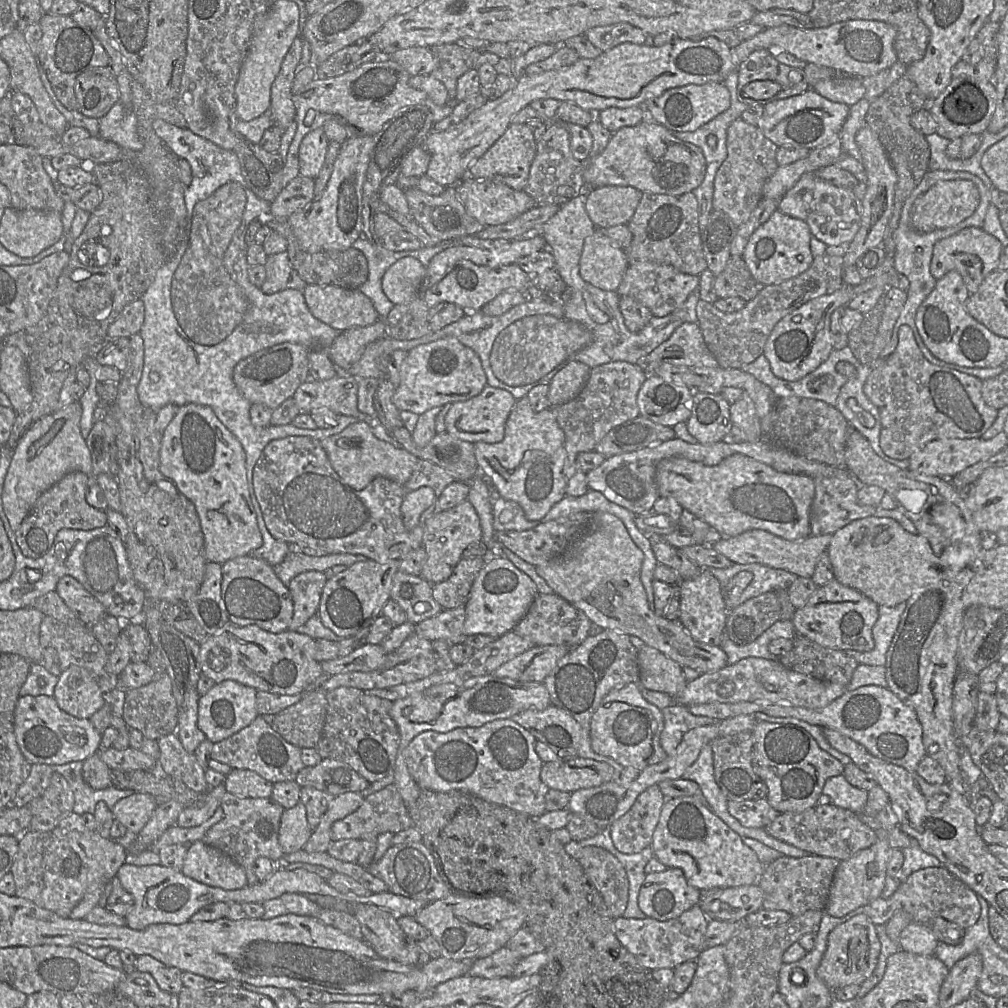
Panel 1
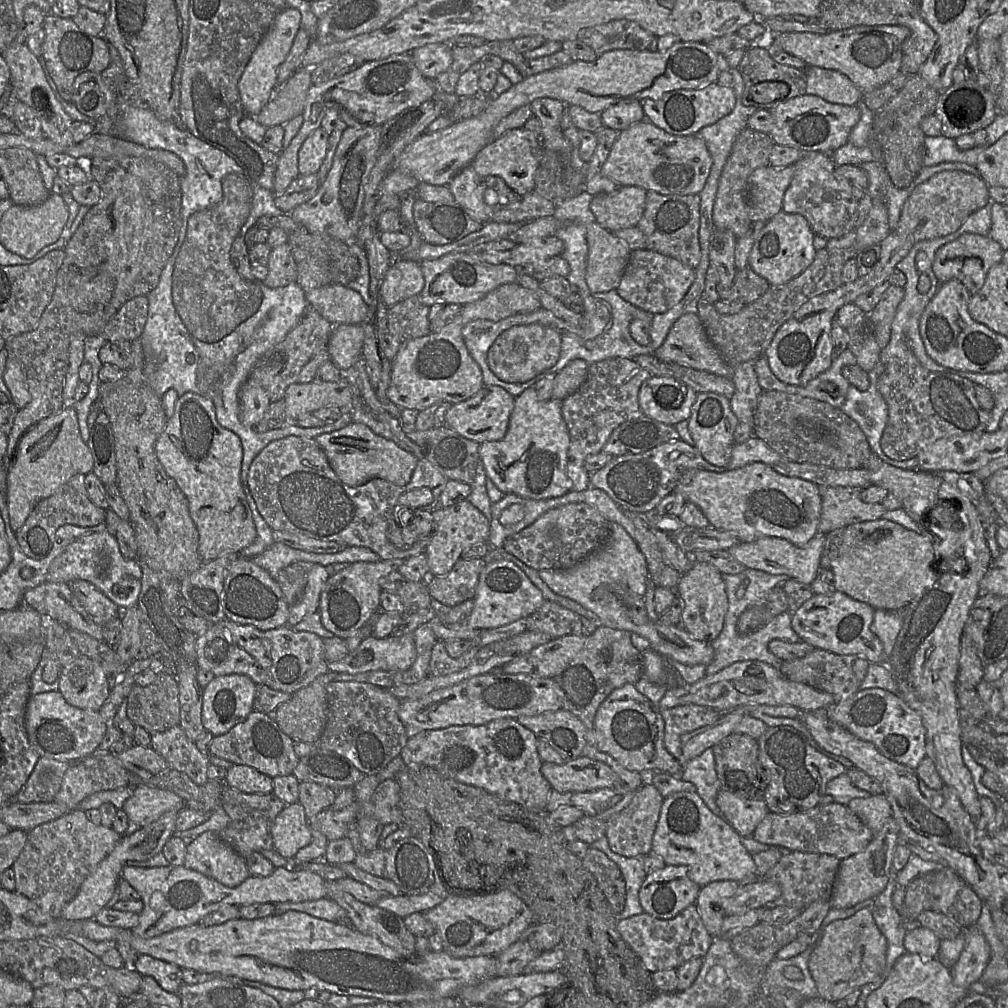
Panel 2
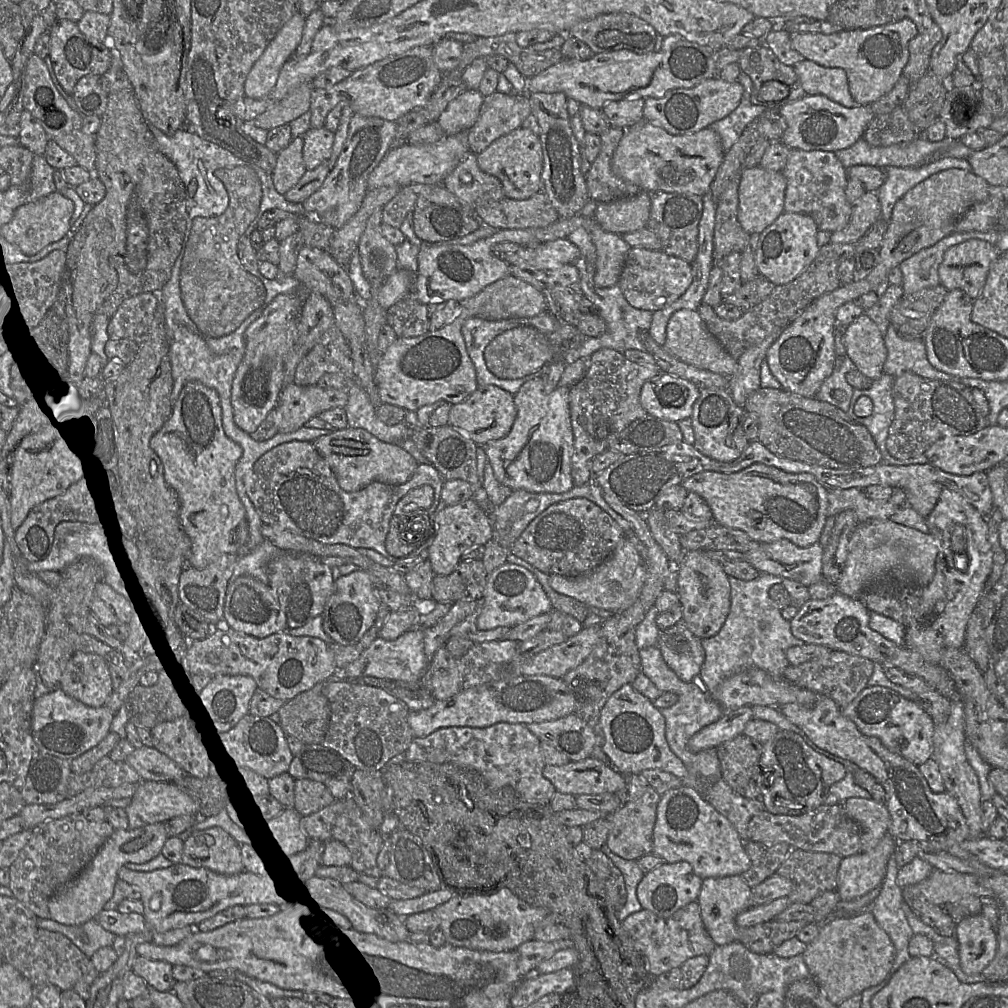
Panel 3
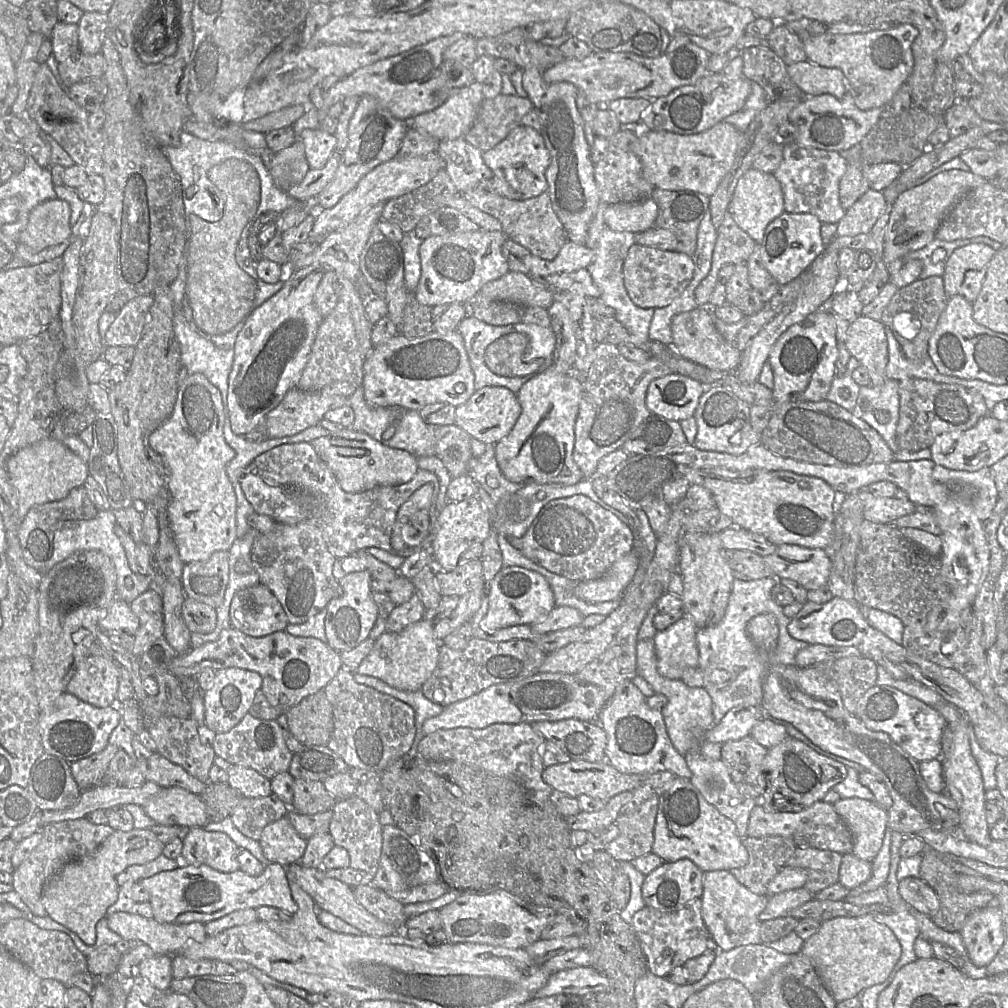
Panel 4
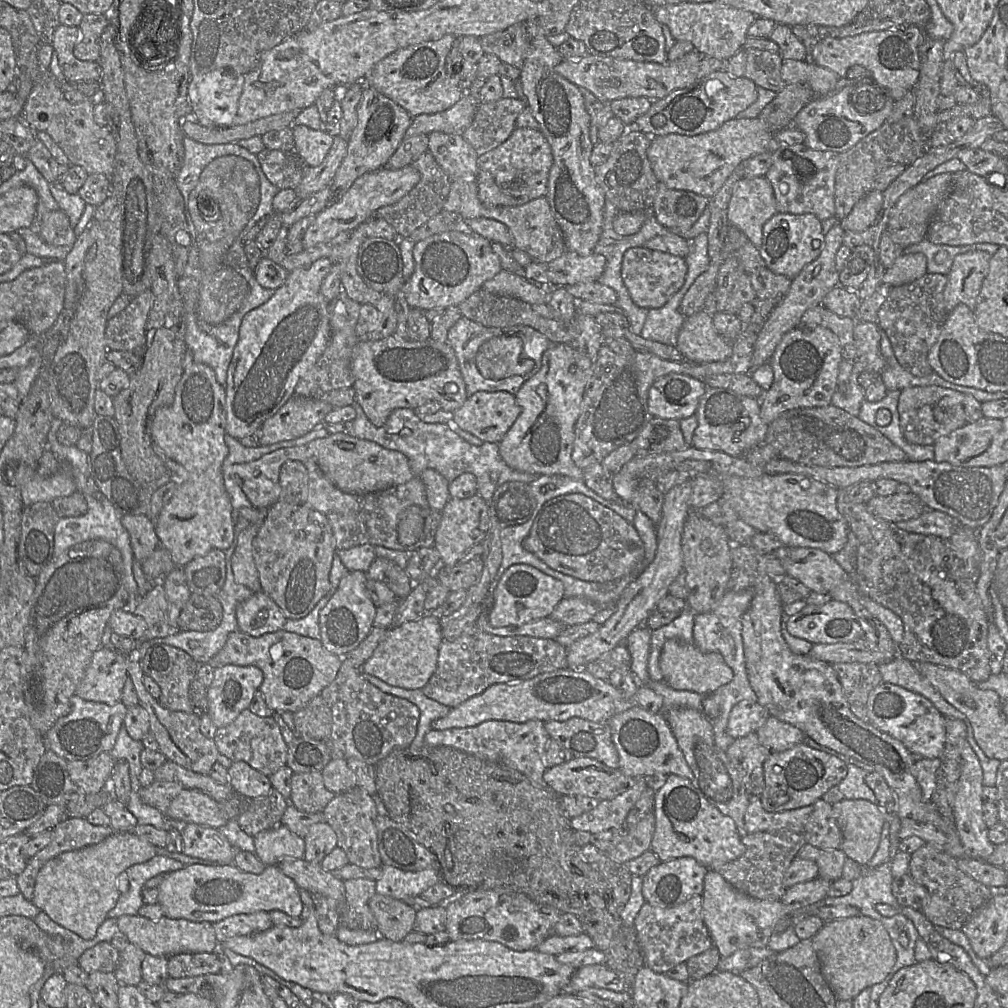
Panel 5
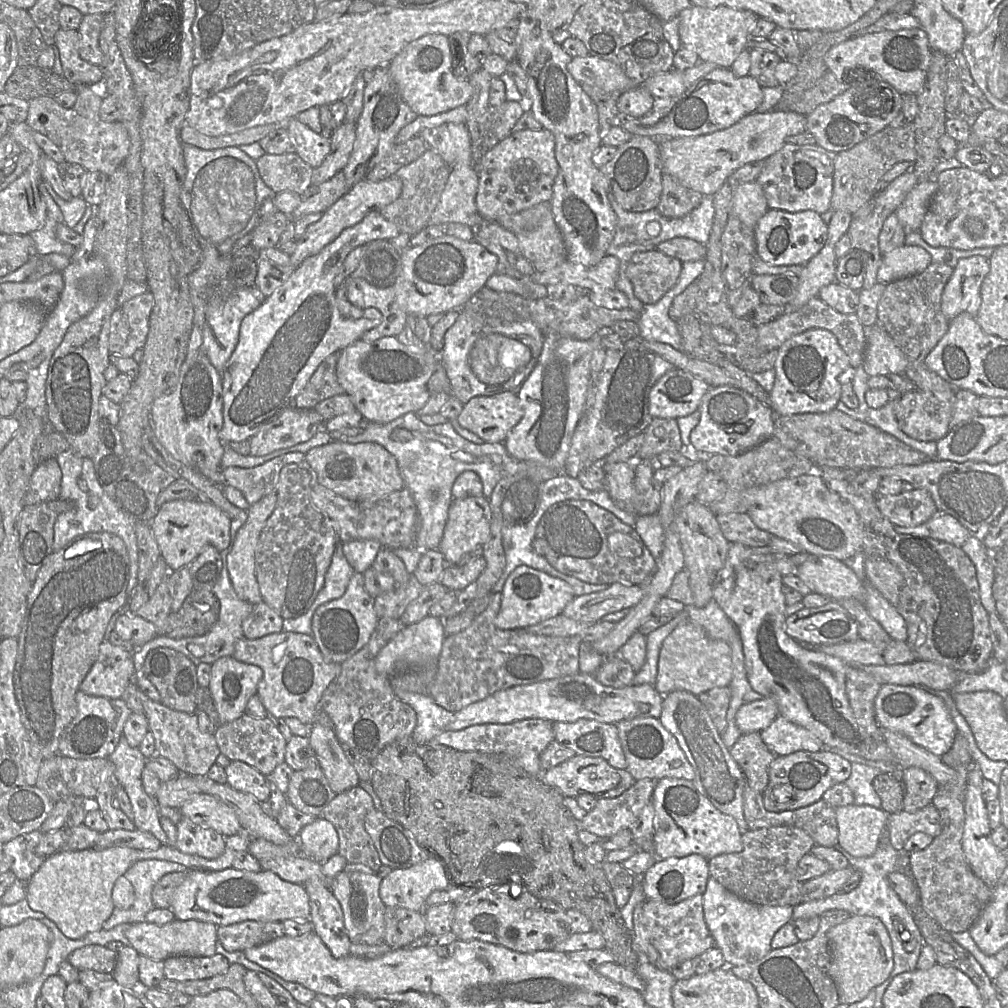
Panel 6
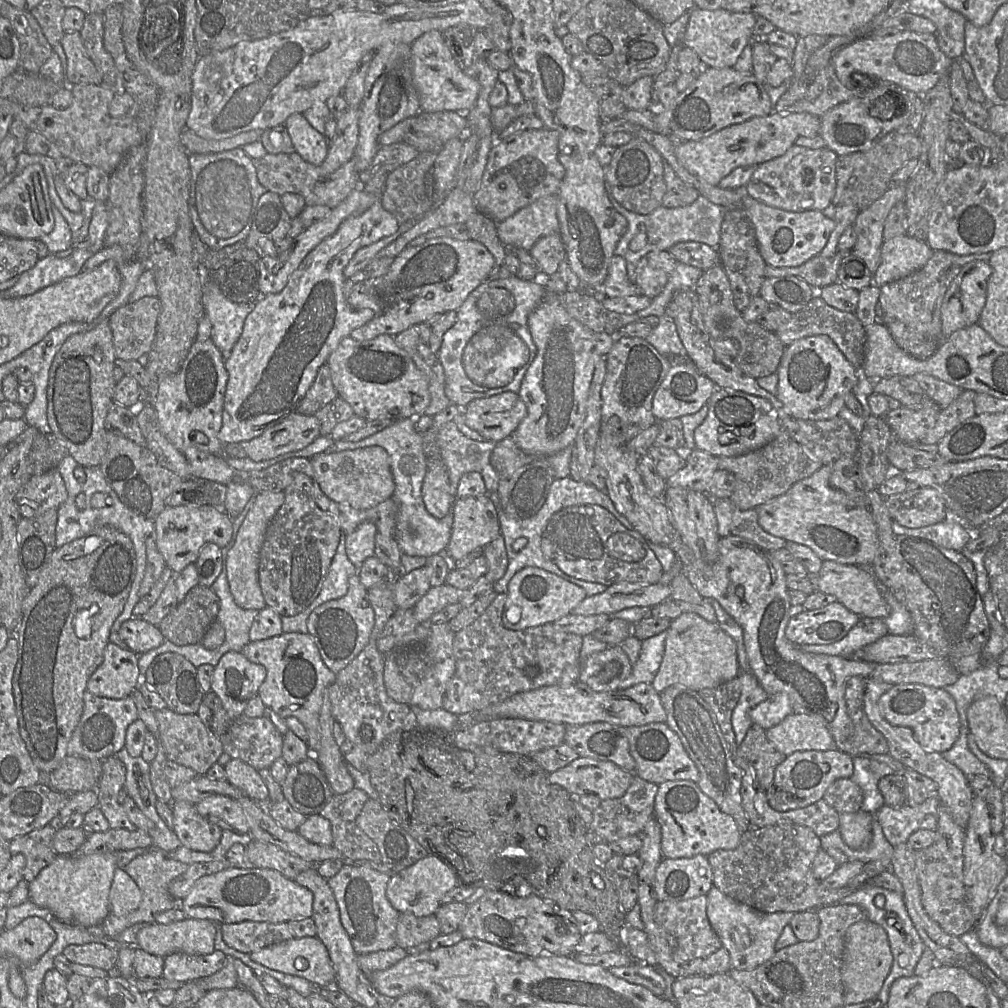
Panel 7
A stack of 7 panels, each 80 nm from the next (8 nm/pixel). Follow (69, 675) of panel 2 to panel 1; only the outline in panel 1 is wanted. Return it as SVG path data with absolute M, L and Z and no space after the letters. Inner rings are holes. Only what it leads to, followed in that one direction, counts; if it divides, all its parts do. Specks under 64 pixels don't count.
M72 665L59 676L53 696L61 710L89 719L105 704L105 693L85 668Z

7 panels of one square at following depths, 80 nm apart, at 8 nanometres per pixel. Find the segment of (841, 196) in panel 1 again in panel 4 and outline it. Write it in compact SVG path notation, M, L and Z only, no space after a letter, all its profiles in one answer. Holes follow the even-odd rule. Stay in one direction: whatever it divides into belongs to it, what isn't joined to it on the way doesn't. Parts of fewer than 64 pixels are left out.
M790 143L783 147L783 160L773 173L780 182L784 211L788 213L810 213L821 223L837 224L845 215L839 199L839 182L846 172L848 162L837 151L805 148Z

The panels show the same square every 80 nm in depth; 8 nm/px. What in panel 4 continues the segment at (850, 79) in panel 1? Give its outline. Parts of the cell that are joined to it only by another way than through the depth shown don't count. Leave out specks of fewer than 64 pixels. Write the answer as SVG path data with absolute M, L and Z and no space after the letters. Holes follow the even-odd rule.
M806 60L788 65L787 72L806 97L831 94L842 98L848 91L846 78L838 68L820 66Z

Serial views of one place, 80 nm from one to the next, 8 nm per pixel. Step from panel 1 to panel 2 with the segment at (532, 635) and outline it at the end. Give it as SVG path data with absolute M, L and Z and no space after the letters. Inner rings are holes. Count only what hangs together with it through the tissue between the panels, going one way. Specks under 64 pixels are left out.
M545 600L542 606L526 619L527 631L539 631L548 634L552 639L568 635L583 635L581 616L552 601Z

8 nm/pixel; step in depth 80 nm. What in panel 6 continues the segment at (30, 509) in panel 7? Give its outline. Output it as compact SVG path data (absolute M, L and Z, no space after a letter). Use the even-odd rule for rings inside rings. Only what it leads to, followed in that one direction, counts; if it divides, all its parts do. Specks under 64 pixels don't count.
M49 458L38 464L24 496L24 506L59 499L61 480L62 473L55 458Z

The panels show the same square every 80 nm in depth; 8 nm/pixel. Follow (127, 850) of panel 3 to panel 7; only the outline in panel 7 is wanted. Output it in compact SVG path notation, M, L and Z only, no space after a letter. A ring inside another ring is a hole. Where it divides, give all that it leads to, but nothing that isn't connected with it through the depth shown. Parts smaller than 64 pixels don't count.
M116 852L84 856L57 855L28 883L28 897L39 907L47 908L58 920L83 927L102 925L110 914L109 892L117 866Z

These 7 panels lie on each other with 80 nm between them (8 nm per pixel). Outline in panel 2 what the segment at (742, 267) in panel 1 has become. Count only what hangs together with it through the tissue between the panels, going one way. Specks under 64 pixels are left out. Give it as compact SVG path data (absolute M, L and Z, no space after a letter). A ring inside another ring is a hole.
M747 266L744 269L737 270L729 288L722 289L718 283L717 290L722 301L739 301L748 305L765 294L770 286L765 278Z

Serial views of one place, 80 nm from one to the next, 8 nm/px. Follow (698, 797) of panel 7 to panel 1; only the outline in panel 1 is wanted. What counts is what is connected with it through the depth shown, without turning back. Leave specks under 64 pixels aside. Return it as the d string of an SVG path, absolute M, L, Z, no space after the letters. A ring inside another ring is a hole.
M693 797L665 801L651 848L654 857L666 868L681 869L687 883L700 891L756 884L765 867L737 833Z

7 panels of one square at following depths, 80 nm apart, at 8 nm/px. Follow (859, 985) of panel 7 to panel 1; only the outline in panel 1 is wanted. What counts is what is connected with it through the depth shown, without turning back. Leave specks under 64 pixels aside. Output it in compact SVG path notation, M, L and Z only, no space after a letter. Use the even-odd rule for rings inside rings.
M864 913L836 926L828 936L827 948L817 969L817 976L830 989L861 985L874 971L881 944L876 925Z

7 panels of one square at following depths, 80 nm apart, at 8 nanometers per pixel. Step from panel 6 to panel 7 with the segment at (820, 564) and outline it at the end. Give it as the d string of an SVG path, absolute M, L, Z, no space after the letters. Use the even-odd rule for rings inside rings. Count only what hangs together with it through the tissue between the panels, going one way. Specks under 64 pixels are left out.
M823 560L820 571L813 577L817 591L836 597L837 601L850 611L862 617L881 618L888 616L890 609L877 586L877 580L870 569L851 564Z

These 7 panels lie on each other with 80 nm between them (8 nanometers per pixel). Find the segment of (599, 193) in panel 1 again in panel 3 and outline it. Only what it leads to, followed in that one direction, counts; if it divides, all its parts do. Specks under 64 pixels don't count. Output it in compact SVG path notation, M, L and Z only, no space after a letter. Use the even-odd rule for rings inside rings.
M643 190L630 197L599 202L594 218L605 231L623 235L646 227L650 210L650 196Z

